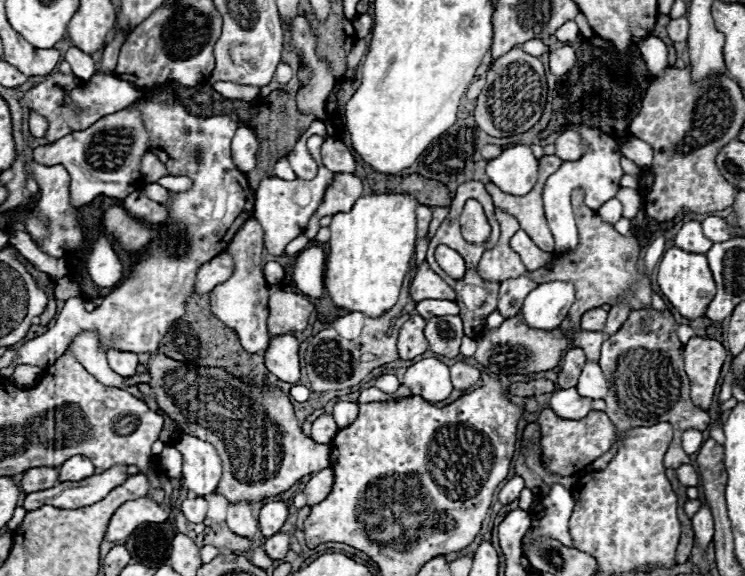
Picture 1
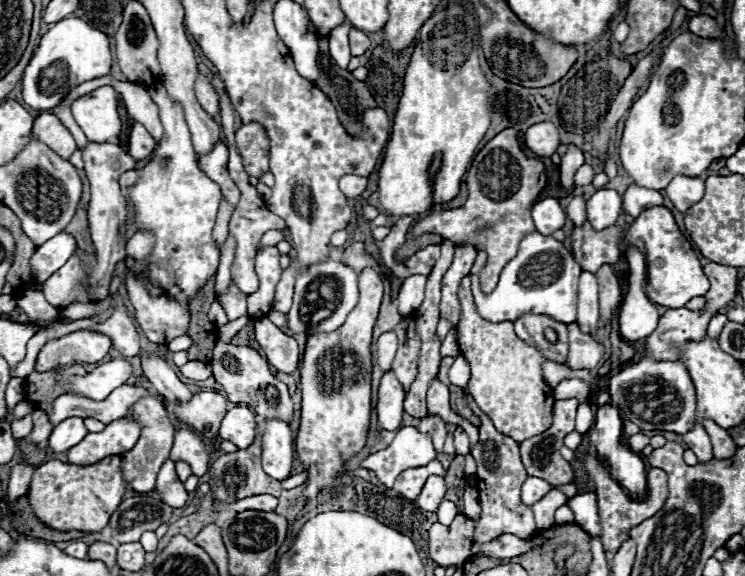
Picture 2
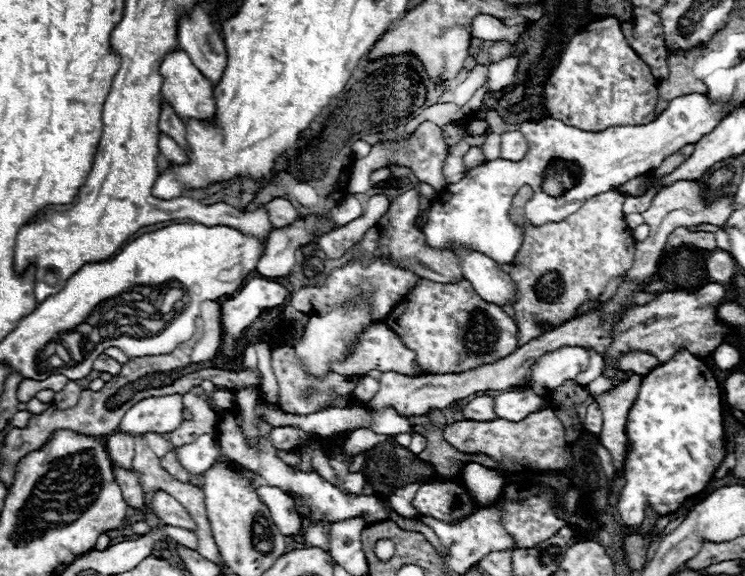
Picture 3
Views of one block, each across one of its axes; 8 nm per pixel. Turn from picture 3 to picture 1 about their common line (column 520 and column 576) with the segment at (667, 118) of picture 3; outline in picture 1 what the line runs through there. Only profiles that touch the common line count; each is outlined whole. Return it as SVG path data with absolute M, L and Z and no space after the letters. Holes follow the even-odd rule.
M576 124L574 130L580 132L580 138L586 144L586 152L578 160L562 162L562 166L546 180L546 186L544 186L544 208L546 208L548 226L556 240L556 252L574 250L578 244L578 230L576 230L574 210L572 210L572 202L570 202L572 190L582 188L584 204L592 210L598 210L600 204L604 204L606 200L616 196L616 192L620 190L620 178L624 176L624 172L620 168L620 158L622 158L620 146L610 134L606 134L598 128L590 128L586 124Z

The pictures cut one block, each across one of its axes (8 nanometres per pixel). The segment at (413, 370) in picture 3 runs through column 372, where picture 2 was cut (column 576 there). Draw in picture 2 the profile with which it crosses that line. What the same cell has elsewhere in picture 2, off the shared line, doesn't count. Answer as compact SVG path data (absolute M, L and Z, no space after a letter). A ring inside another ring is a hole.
M576 322L568 324L568 336L570 336L570 348L568 348L566 364L574 370L598 368L606 348L600 342L596 342L592 336L580 332Z

